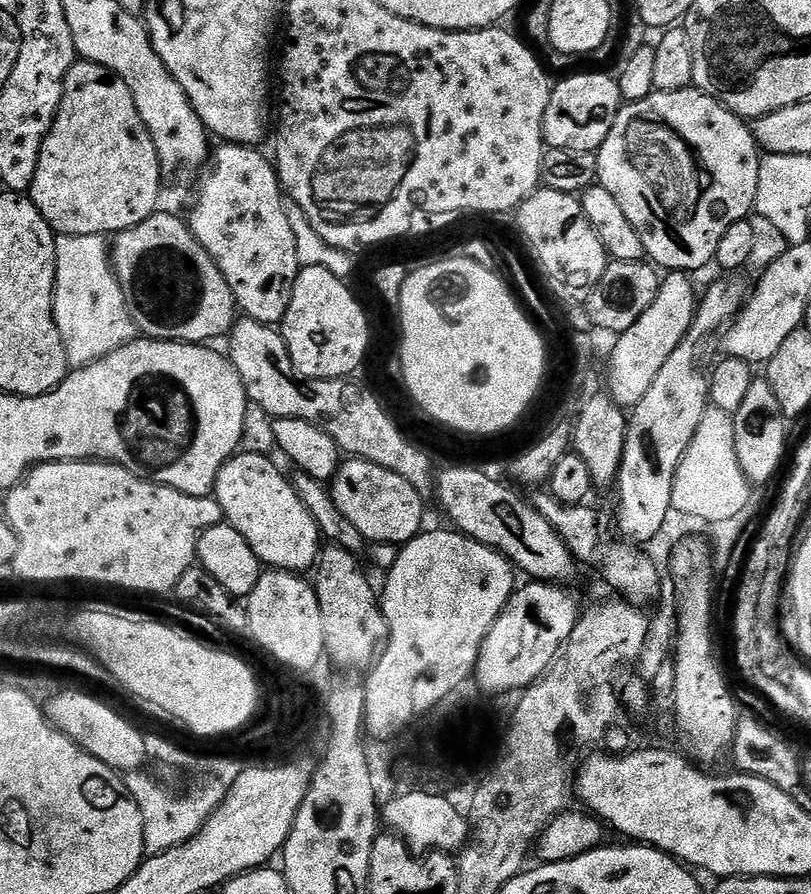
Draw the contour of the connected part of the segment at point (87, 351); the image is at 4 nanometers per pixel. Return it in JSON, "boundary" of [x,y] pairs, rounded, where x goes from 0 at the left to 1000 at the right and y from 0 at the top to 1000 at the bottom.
{"boundary":[[[70,264],[69,266],[69,332],[67,356],[81,387],[84,406],[89,409],[115,407],[131,396],[169,379],[170,368],[158,349],[150,320],[138,300],[136,273],[127,264]]]}

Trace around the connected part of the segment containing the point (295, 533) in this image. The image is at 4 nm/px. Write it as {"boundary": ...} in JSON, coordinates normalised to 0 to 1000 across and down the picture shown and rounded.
{"boundary":[[[297,504],[284,511],[266,536],[264,558],[271,563],[277,583],[298,597],[322,632],[375,642],[395,625],[397,601],[387,579],[382,579],[382,570],[372,566],[359,536],[350,534],[329,509]]]}

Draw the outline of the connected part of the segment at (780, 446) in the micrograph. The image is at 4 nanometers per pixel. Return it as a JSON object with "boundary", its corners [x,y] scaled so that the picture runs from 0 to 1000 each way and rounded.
{"boundary":[[[946,423],[928,424],[925,441],[905,462],[905,499],[910,499],[910,517],[928,543],[942,541],[962,523],[967,515],[967,500],[972,497],[972,483],[967,480],[969,466],[954,445],[954,436]]]}

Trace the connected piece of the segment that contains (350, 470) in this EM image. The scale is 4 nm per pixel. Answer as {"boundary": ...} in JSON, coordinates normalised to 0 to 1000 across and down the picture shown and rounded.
{"boundary":[[[425,513],[407,538],[407,549],[412,562],[417,562],[417,570],[422,570],[422,575],[441,588],[450,605],[459,609],[497,611],[524,589],[524,556],[518,555],[501,535],[486,530],[486,526],[476,526],[455,515]]]}

